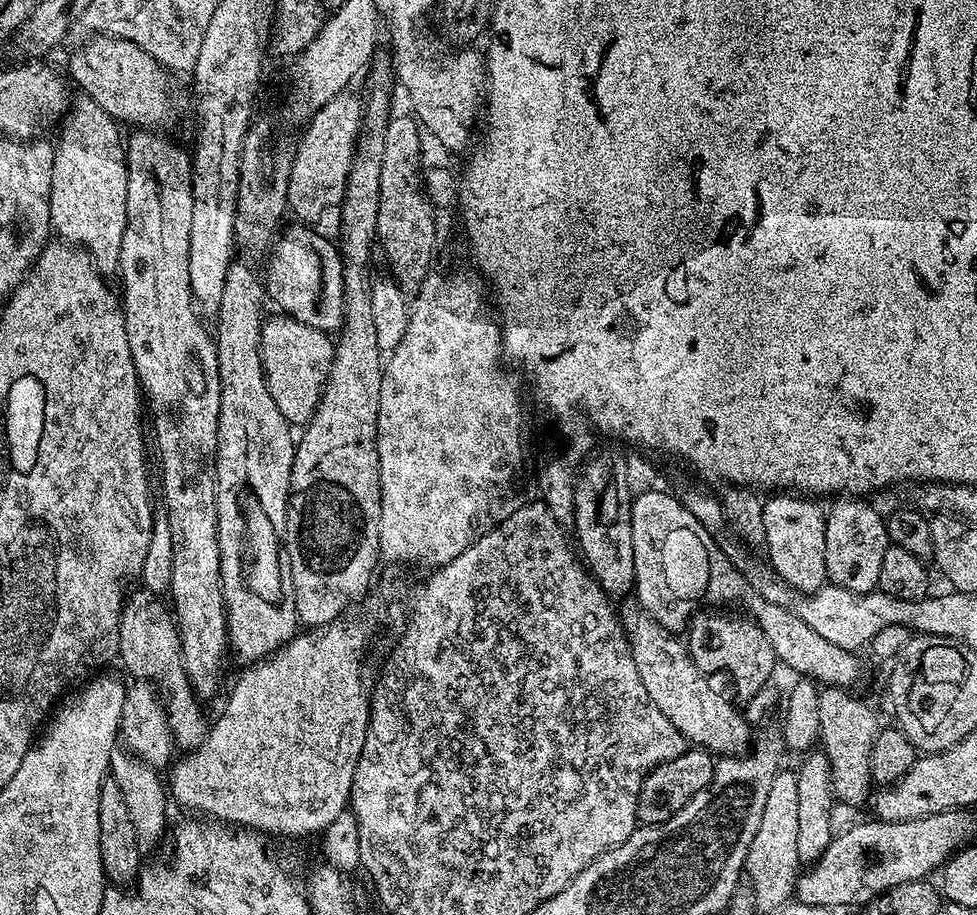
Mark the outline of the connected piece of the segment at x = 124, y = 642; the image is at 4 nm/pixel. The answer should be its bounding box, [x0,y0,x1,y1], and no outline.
[117,586,210,751]

